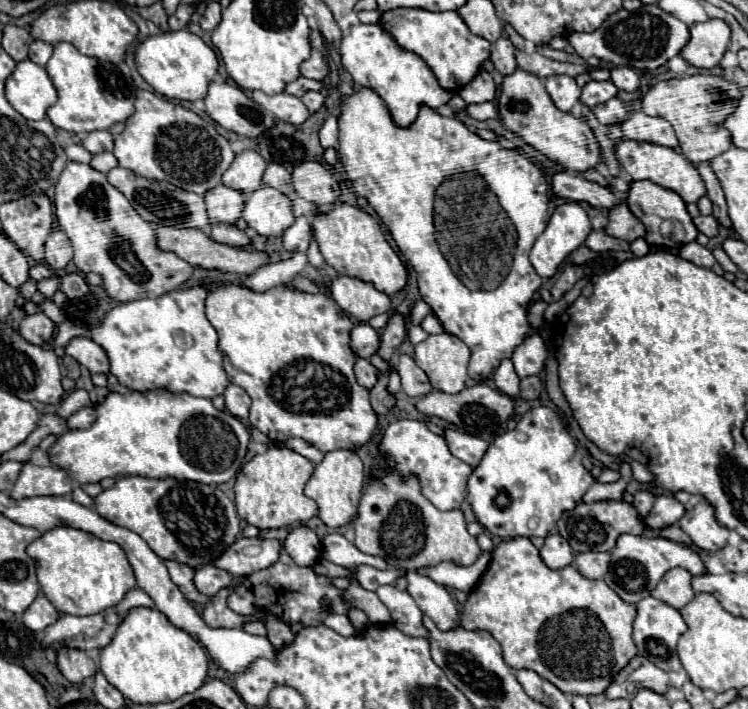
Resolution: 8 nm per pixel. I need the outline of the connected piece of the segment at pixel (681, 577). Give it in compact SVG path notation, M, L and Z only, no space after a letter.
M672 568L672 570L668 570L662 576L658 586L650 594L654 598L658 598L660 602L680 610L682 606L686 606L694 598L694 590L690 586L690 578L692 578L692 574L688 570Z

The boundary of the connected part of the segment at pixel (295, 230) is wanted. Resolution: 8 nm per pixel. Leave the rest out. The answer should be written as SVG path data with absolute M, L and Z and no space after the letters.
M300 216L300 218L296 218L296 222L284 232L282 242L284 242L284 248L290 250L290 252L306 252L308 246L310 246L312 236L314 236L314 230L312 230L310 220L304 218L304 216Z

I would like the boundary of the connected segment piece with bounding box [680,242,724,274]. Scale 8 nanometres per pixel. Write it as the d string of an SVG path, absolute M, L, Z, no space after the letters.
M688 242L684 246L680 246L680 256L696 266L702 266L702 268L708 268L716 274L724 274L722 266L716 262L716 258L712 256L712 252L706 248L706 246L700 246L698 242Z

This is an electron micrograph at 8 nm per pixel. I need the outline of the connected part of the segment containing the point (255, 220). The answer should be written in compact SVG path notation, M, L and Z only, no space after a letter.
M268 186L250 194L242 218L262 236L280 236L294 222L290 200Z

